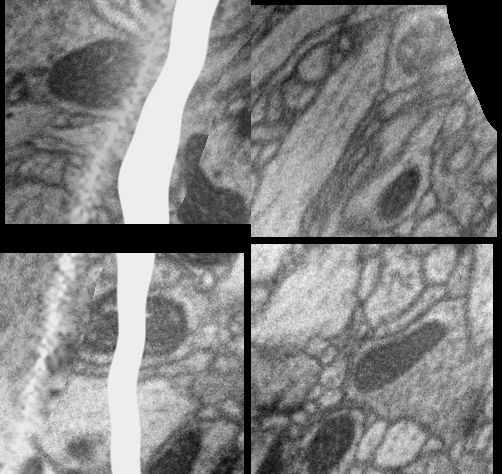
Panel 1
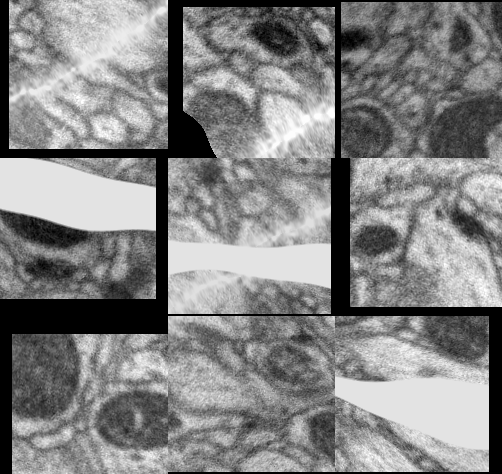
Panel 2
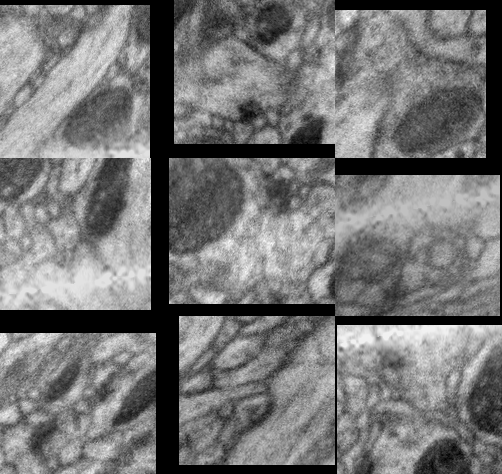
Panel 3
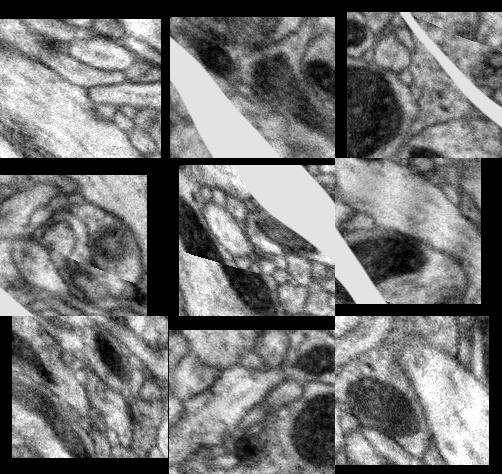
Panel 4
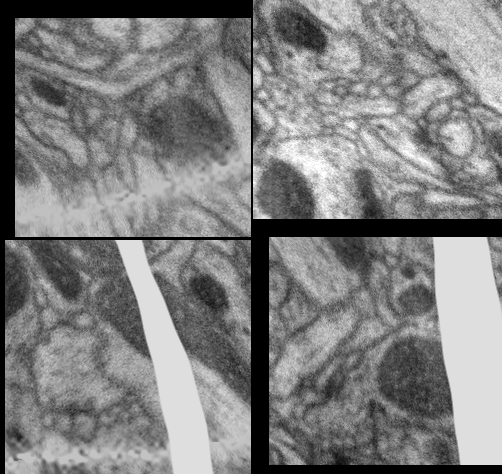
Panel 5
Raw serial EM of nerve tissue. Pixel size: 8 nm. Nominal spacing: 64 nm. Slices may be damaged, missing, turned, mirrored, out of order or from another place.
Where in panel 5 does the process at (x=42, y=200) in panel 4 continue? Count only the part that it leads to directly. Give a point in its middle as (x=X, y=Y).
(x=415, y=103)

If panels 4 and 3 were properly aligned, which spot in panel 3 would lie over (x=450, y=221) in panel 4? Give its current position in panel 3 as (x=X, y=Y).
(x=46, y=100)

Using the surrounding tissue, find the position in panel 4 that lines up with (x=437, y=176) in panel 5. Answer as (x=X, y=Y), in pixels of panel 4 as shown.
(x=68, y=299)

